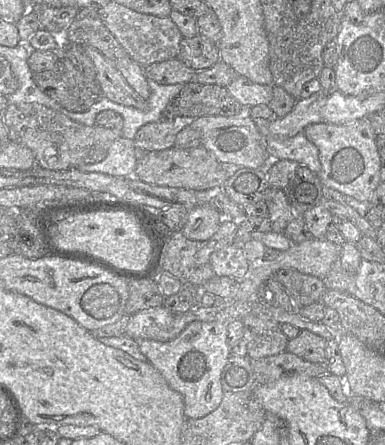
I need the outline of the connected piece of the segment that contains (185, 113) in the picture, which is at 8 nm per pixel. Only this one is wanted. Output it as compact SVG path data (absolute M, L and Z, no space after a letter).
M190 82L170 103L162 119L207 116L232 117L244 115L246 109L228 92L226 87Z

